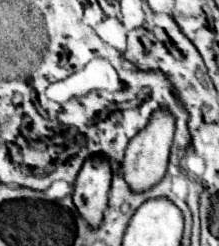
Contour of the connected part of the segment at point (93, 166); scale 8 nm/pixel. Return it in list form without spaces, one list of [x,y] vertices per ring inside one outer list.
[[[89,157],[73,185],[73,203],[79,215],[97,229],[107,207],[107,193],[111,185],[111,167],[105,157]]]

